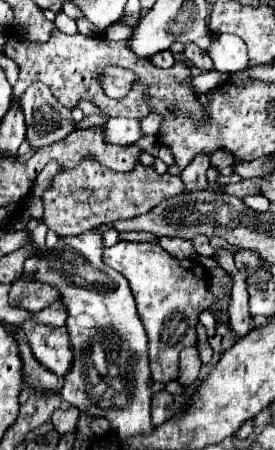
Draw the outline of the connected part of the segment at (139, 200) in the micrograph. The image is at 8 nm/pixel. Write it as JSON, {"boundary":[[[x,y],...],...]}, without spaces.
{"boundary":[[[86,157],[74,169],[58,171],[50,187],[44,191],[44,221],[48,229],[56,231],[58,235],[80,235],[100,225],[112,225],[118,219],[142,215],[156,207],[162,199],[180,195],[184,191],[186,187],[180,177],[170,173],[160,175],[154,171],[154,167],[136,163],[132,171],[118,173],[110,171],[94,157]]]}

